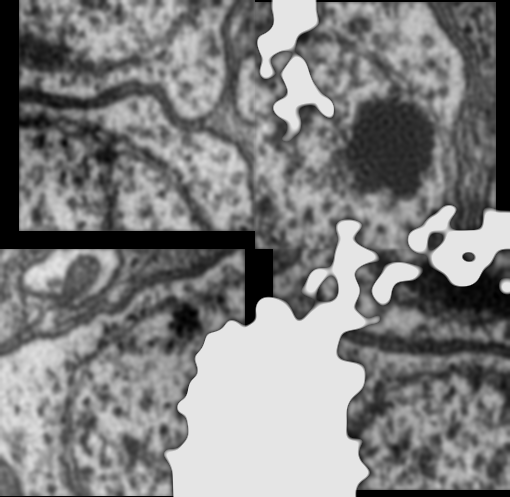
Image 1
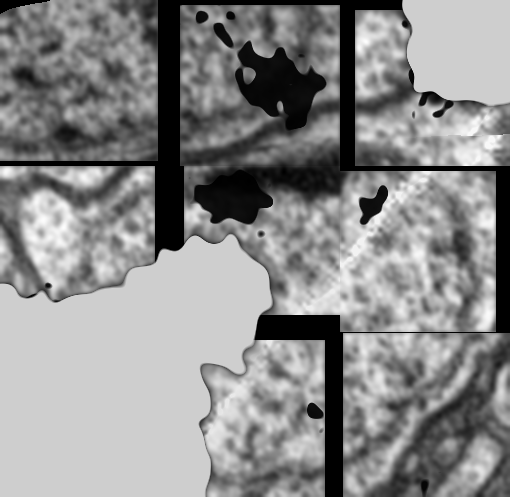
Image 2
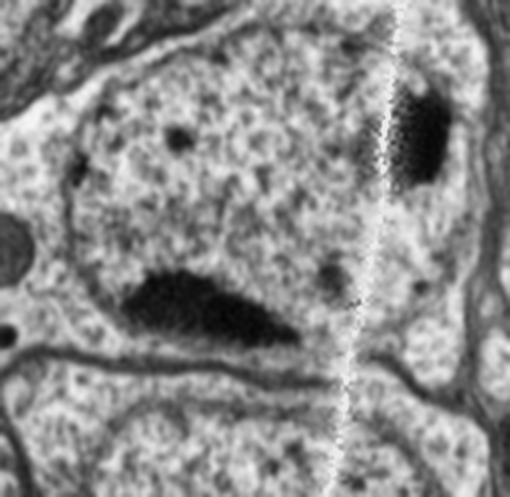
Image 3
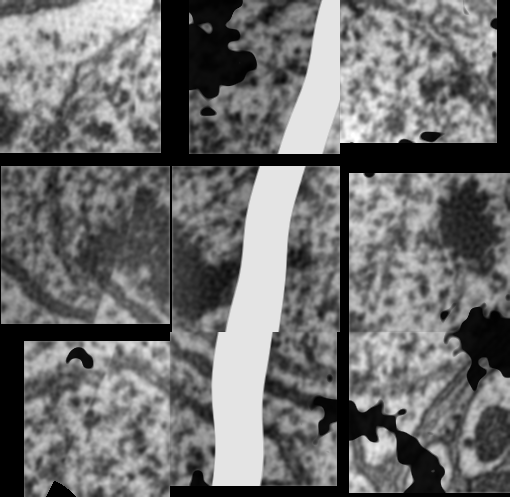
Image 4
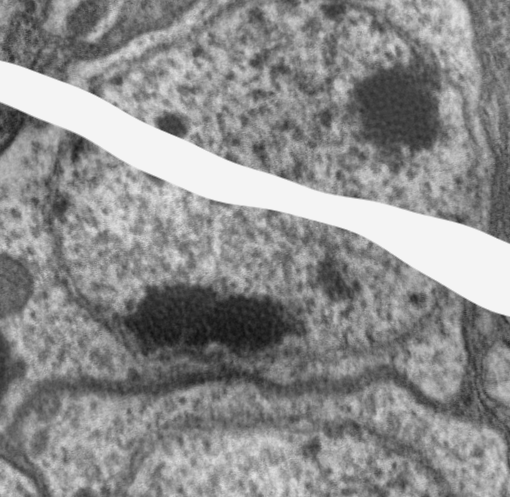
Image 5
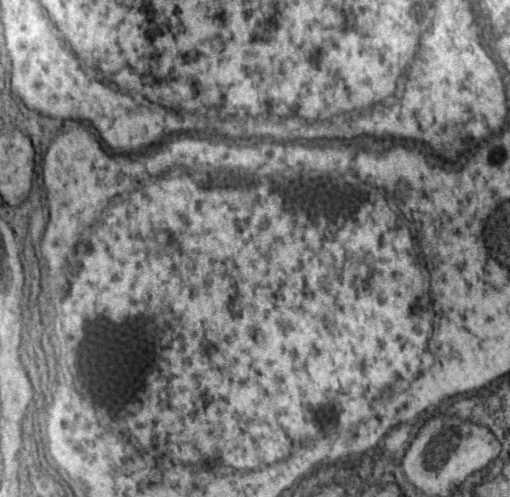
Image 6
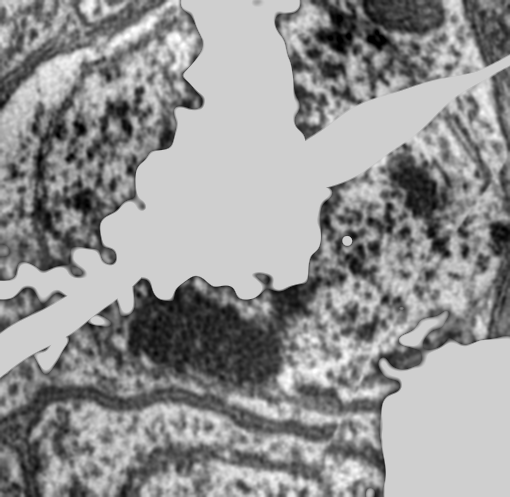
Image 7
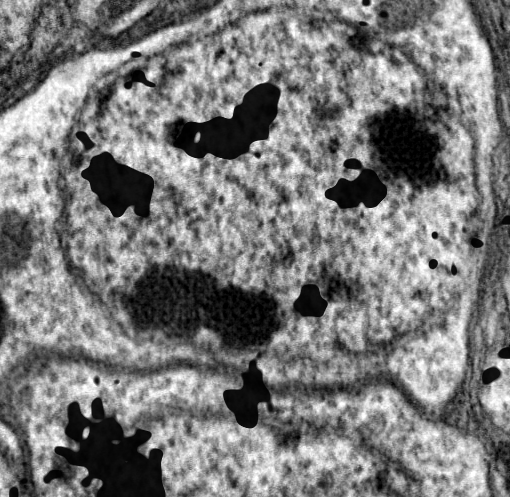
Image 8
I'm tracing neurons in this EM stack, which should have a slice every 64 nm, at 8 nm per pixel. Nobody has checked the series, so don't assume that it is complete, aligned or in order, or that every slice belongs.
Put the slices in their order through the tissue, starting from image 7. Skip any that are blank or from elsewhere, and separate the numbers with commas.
7, 4, 8, 5, 3, 2, 1, 6

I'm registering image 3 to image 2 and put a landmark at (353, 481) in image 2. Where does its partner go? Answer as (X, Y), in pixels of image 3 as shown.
(293, 8)

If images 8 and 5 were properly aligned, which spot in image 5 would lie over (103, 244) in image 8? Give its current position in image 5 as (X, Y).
(100, 275)

